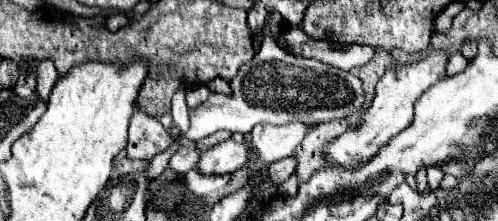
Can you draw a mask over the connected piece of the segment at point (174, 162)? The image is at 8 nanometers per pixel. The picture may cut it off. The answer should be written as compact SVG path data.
M180 147L174 157L170 159L168 167L172 171L178 171L178 173L188 173L190 169L194 169L198 165L198 159L200 159L200 151L198 149L188 149L188 147Z

